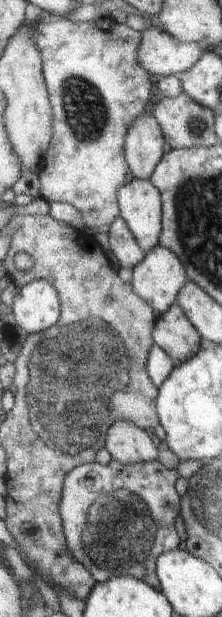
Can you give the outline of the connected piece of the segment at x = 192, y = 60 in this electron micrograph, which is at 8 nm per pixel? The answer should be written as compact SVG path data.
M151 23L141 35L137 54L141 65L153 76L180 76L201 59L203 50L197 42L178 41L158 24Z

